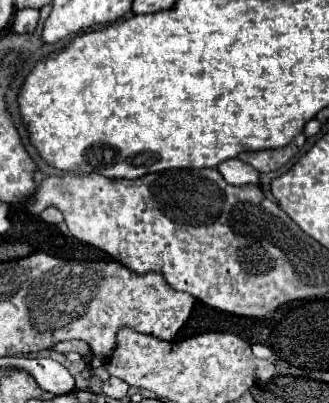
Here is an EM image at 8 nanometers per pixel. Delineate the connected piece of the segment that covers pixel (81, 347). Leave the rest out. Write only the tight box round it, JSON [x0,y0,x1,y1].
[54,340,94,362]

